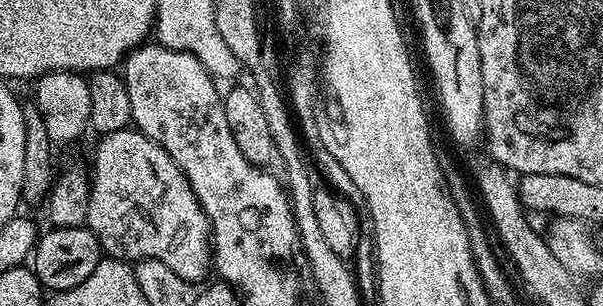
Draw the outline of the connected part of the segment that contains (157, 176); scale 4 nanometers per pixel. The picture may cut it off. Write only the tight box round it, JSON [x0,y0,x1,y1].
[87,128,213,284]

